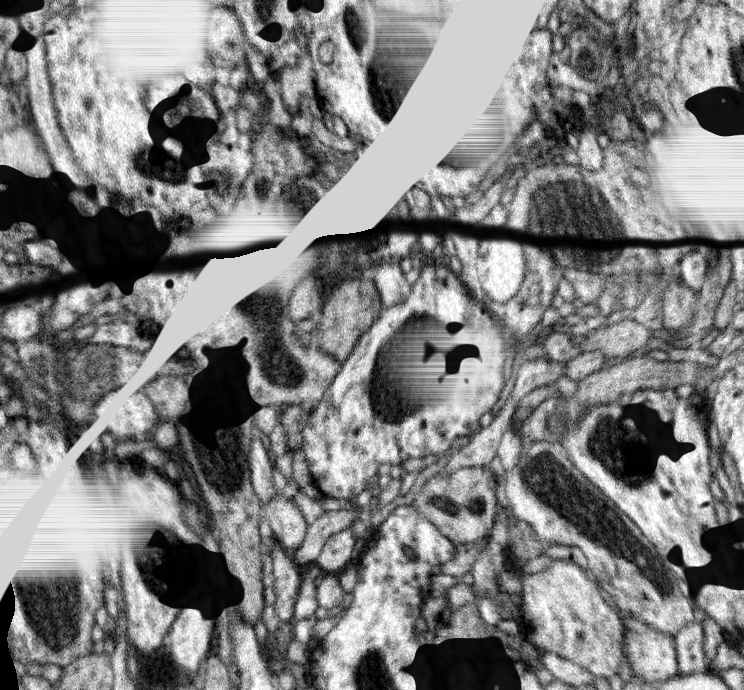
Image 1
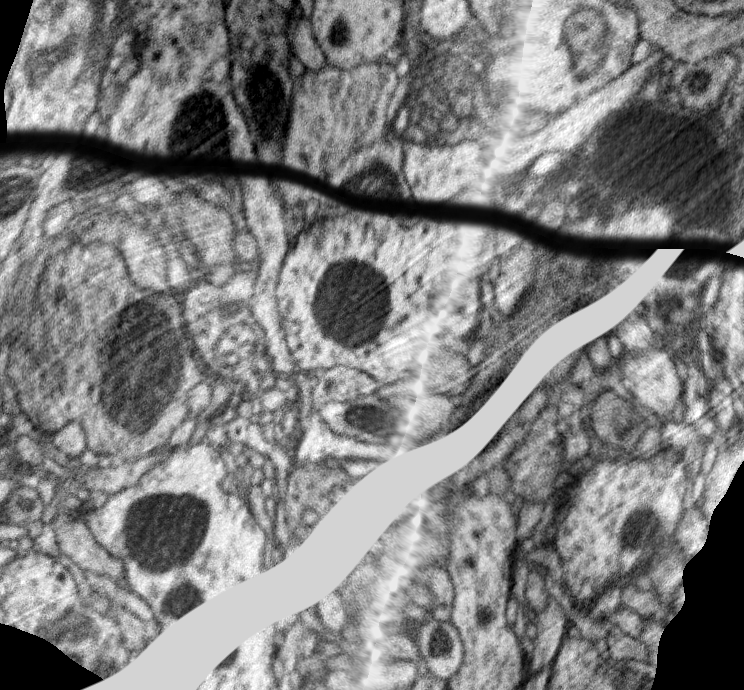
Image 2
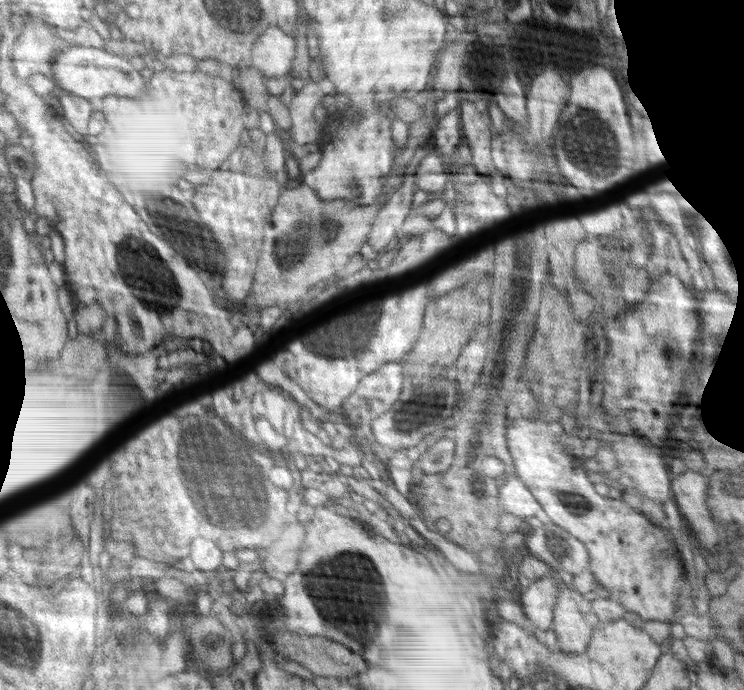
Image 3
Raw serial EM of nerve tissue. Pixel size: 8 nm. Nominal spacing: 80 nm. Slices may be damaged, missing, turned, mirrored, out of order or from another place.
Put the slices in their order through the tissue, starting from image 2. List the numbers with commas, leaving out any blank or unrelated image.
2, 3, 1

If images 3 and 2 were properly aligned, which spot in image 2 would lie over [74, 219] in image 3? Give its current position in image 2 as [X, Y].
[158, 49]

